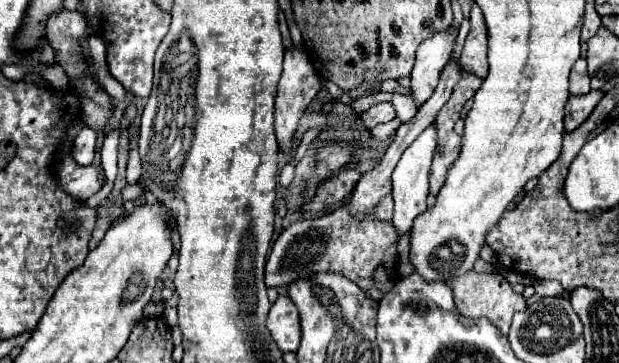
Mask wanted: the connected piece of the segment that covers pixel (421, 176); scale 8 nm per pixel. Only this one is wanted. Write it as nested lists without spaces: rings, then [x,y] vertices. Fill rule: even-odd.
[[[431,125],[429,129],[425,129],[401,155],[395,171],[393,171],[393,199],[395,199],[395,211],[393,211],[393,225],[397,229],[399,235],[411,233],[413,221],[417,215],[427,211],[427,195],[429,195],[429,167],[431,167],[431,159],[435,153],[435,145],[437,145],[437,133],[435,127]]]

